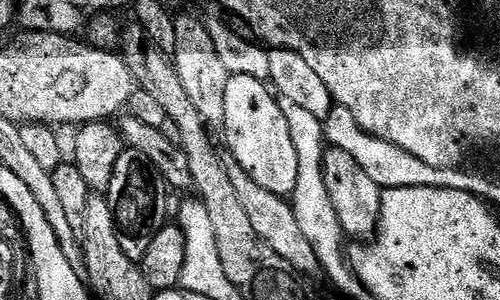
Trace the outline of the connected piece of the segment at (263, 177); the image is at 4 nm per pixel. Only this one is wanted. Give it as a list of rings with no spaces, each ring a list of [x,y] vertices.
[[[254,76],[229,77],[226,84],[226,116],[222,127],[231,161],[238,163],[266,192],[291,196],[298,183],[298,157],[282,116],[277,95]]]

